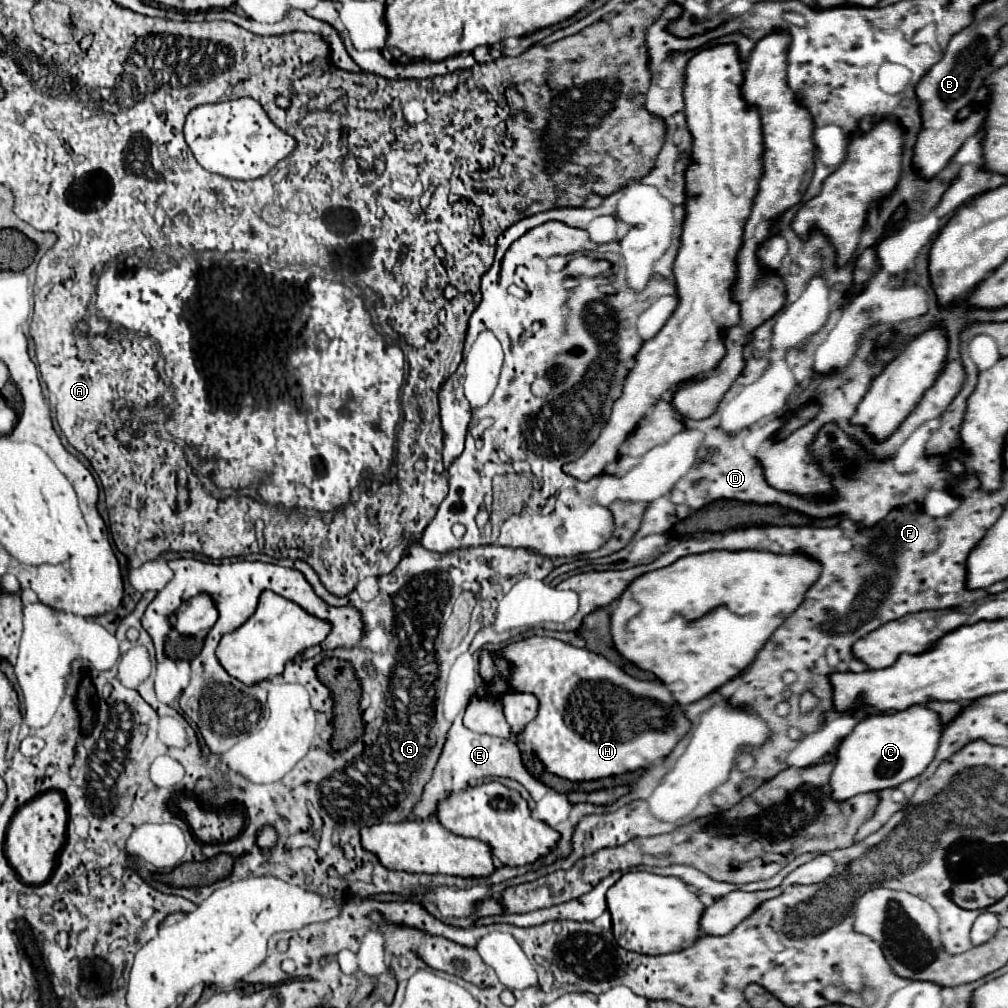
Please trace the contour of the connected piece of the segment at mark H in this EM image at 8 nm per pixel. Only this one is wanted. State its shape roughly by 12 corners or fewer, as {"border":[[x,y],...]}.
{"border":[[534,635],[504,647],[538,717],[512,735],[558,777],[648,769],[692,727],[660,681]]}

